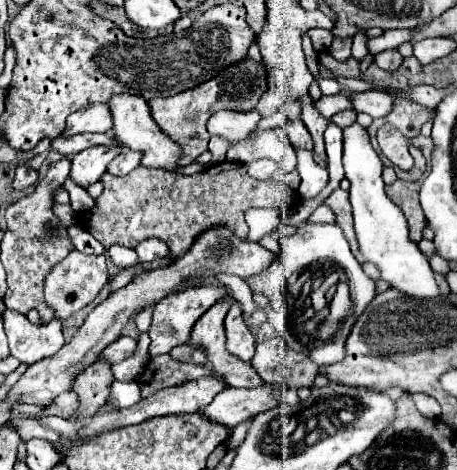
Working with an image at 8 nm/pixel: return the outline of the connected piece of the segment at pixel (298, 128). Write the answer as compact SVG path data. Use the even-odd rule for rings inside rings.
M287 120L283 124L283 130L287 132L291 144L295 148L307 148L307 150L313 150L313 140L311 140L311 134L309 130L305 128L305 124L301 120Z

